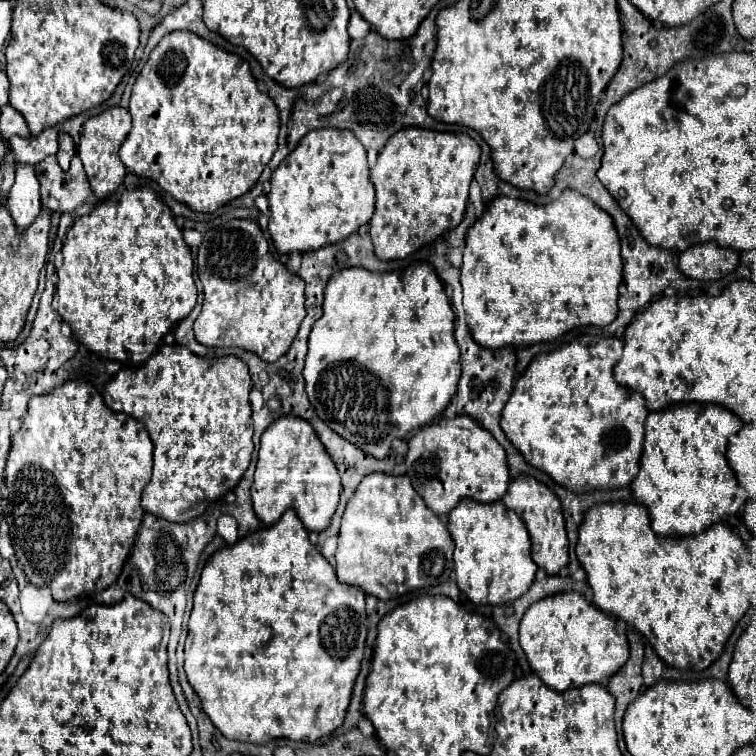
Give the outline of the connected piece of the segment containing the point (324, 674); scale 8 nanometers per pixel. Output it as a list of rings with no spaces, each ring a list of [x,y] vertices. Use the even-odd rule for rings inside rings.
[[[287,510],[273,526],[265,526],[245,538],[241,538],[235,546],[225,548],[213,554],[211,562],[203,568],[199,586],[195,590],[195,606],[189,618],[189,636],[185,640],[185,672],[191,688],[197,692],[201,700],[203,712],[215,722],[215,726],[229,740],[265,744],[271,738],[289,738],[289,740],[305,740],[315,742],[325,734],[331,734],[343,724],[353,682],[359,674],[363,648],[367,638],[367,614],[365,614],[365,592],[357,586],[341,584],[335,576],[331,564],[321,556],[321,552],[309,542],[309,534],[303,528],[303,522],[297,518],[293,510]]]

